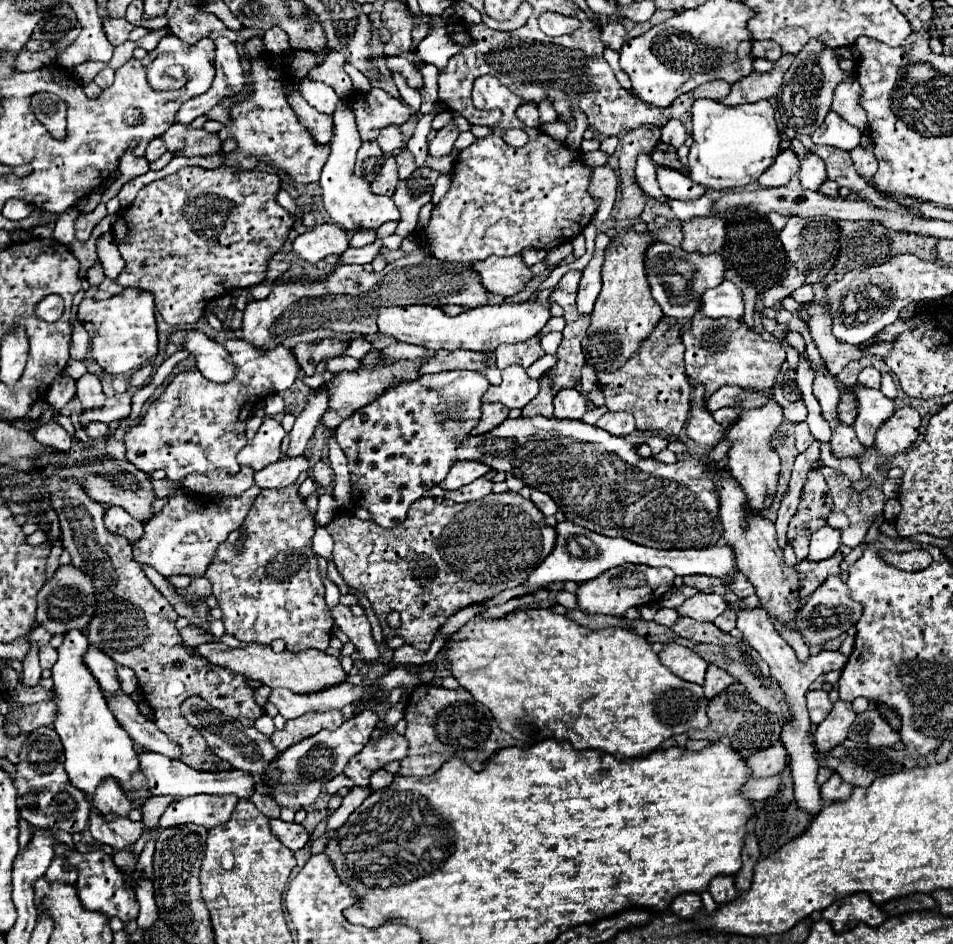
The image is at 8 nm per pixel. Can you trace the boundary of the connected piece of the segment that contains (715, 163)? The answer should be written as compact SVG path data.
M694 100L692 104L694 144L688 154L688 176L694 184L712 190L742 188L758 180L778 154L778 126L768 100L752 104L724 106L714 100Z

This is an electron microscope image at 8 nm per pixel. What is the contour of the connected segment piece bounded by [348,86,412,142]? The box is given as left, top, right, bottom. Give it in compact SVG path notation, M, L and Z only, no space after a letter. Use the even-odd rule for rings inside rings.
M372 86L368 92L358 94L356 98L350 98L348 102L356 116L360 138L364 142L376 140L384 126L404 124L412 116L412 110L404 102L392 98L376 86Z

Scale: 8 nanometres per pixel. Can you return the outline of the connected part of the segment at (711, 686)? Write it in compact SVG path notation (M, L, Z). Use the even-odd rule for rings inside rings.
M710 664L708 670L706 670L706 682L704 682L704 694L706 694L706 698L710 700L712 696L720 694L732 682L736 682L736 680L728 672L724 672L722 668L716 668L716 666Z

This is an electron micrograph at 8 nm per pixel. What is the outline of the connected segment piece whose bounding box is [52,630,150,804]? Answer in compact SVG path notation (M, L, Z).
M82 630L64 632L64 642L58 648L58 660L52 668L52 680L54 680L52 692L54 692L54 702L58 706L54 730L58 732L64 746L64 756L66 756L64 766L68 778L76 788L92 796L100 780L104 780L106 776L114 776L126 790L128 798L138 796L138 804L142 804L142 800L146 800L150 794L144 776L140 774L138 768L136 744L112 716L98 680L90 676L84 664L84 652L88 650L88 646L90 646L88 638Z

